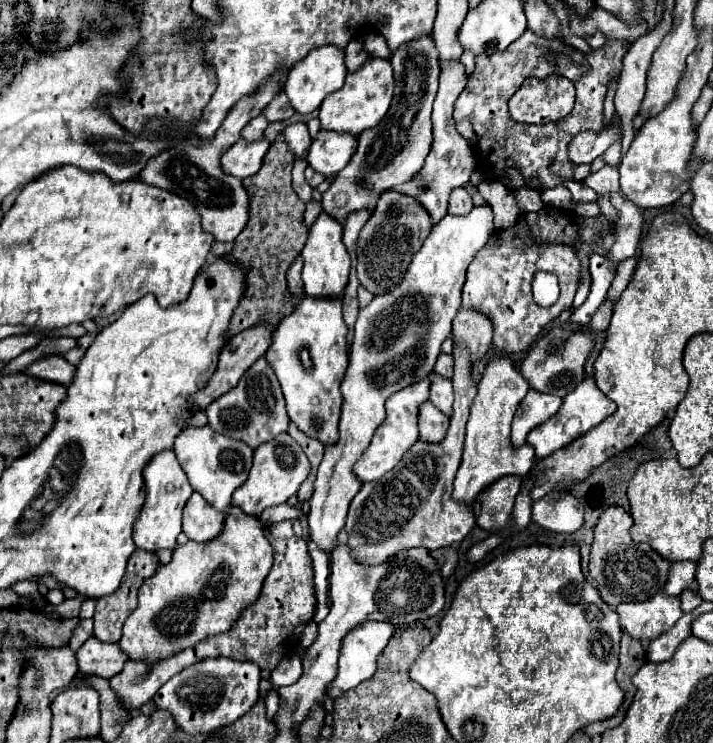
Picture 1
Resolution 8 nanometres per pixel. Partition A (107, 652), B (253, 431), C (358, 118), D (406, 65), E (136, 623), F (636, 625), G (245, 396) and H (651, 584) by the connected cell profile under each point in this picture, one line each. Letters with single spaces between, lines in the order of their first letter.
A
B G
C
D
E
F
H

